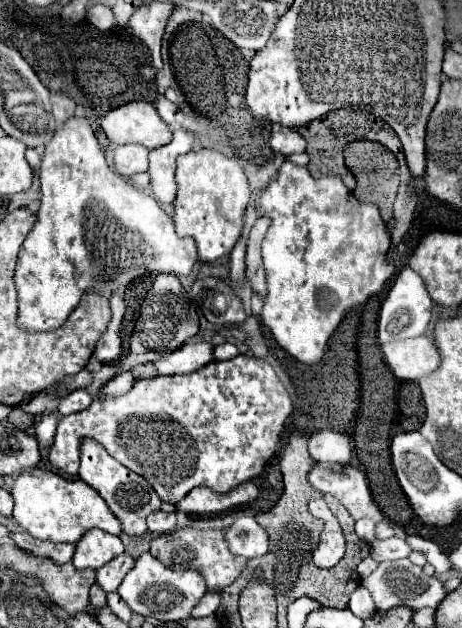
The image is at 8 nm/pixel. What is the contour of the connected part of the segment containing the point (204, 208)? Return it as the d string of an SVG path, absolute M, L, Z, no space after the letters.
M217 149L189 151L177 159L179 193L175 199L175 231L197 243L201 261L217 261L231 253L241 231L245 207L249 203L249 183L237 159Z

